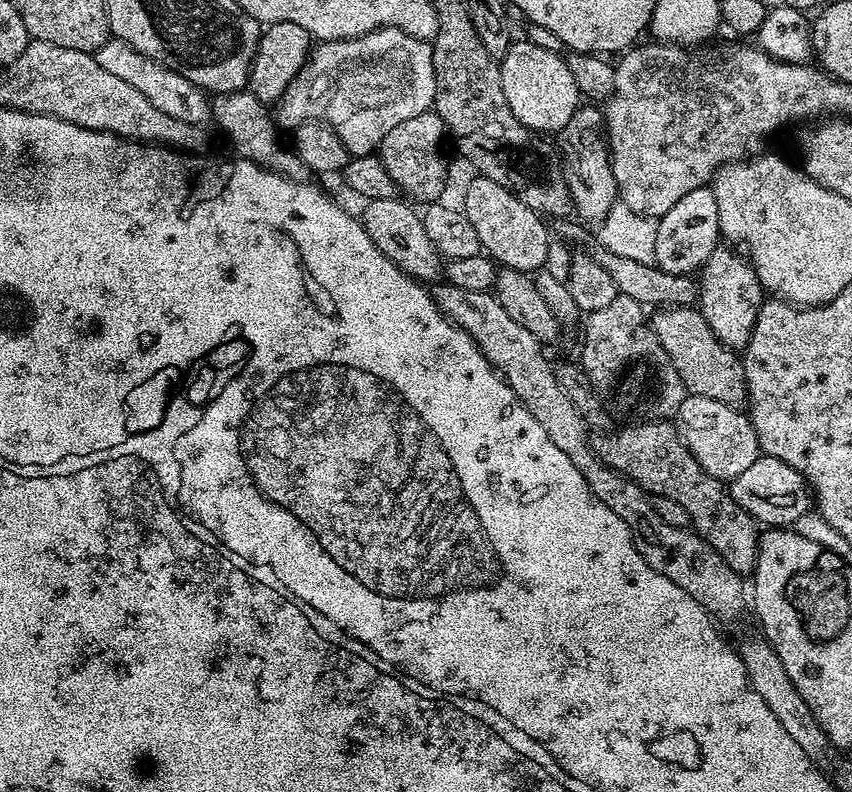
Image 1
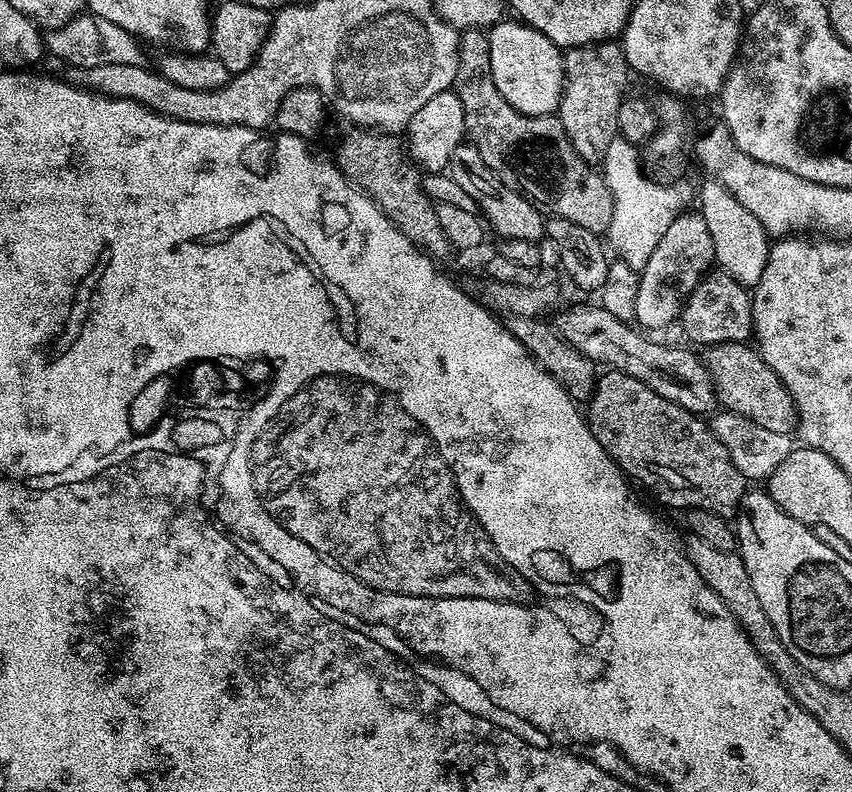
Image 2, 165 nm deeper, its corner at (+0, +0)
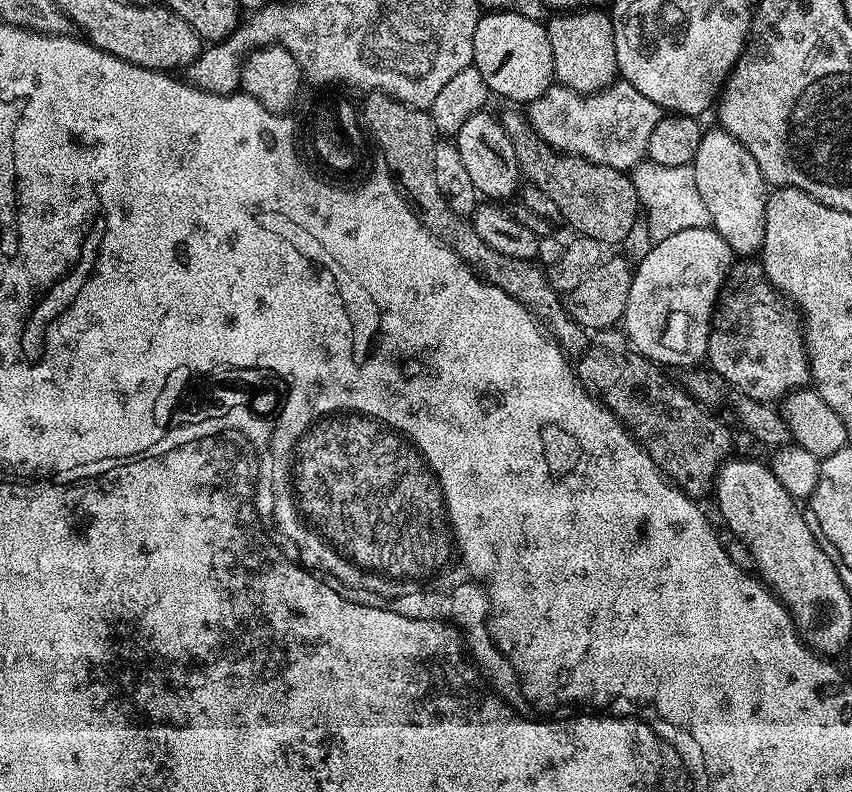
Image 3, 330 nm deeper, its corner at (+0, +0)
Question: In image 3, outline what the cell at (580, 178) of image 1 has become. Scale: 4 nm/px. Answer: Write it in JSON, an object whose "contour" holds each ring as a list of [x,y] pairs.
{"contour":[[[603,7],[557,11],[547,17],[546,27],[550,54],[554,54],[555,83],[585,94],[600,92],[616,83],[618,54],[614,54],[614,22]]]}

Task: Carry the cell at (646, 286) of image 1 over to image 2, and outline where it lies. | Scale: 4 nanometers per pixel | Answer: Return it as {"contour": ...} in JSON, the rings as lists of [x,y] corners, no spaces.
{"contour":[[[719,270],[709,271],[684,301],[684,310],[680,313],[678,324],[684,327],[693,345],[711,346],[730,342],[743,344],[752,336],[752,297],[749,289],[734,282],[730,274]]]}

